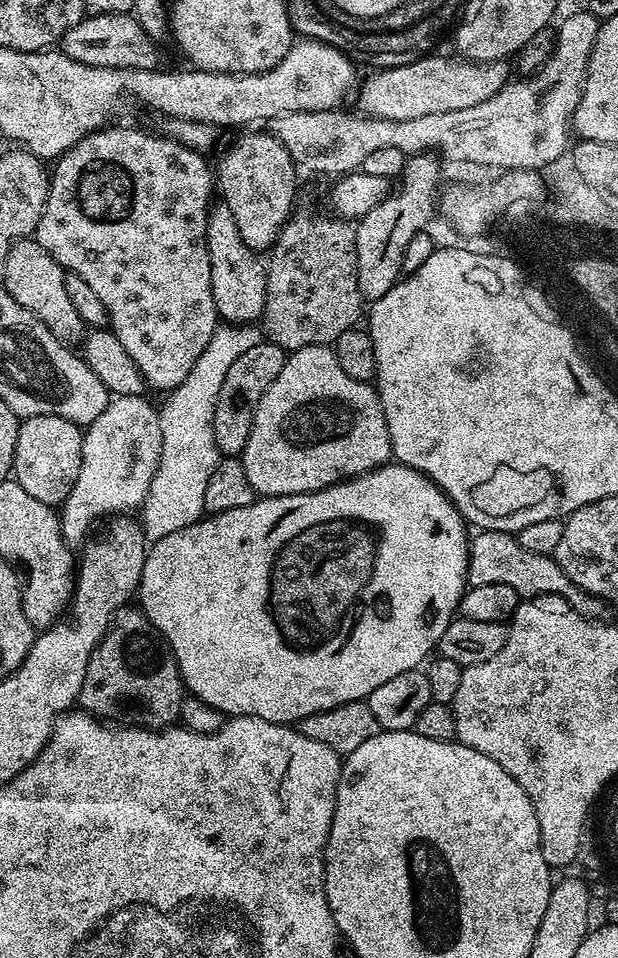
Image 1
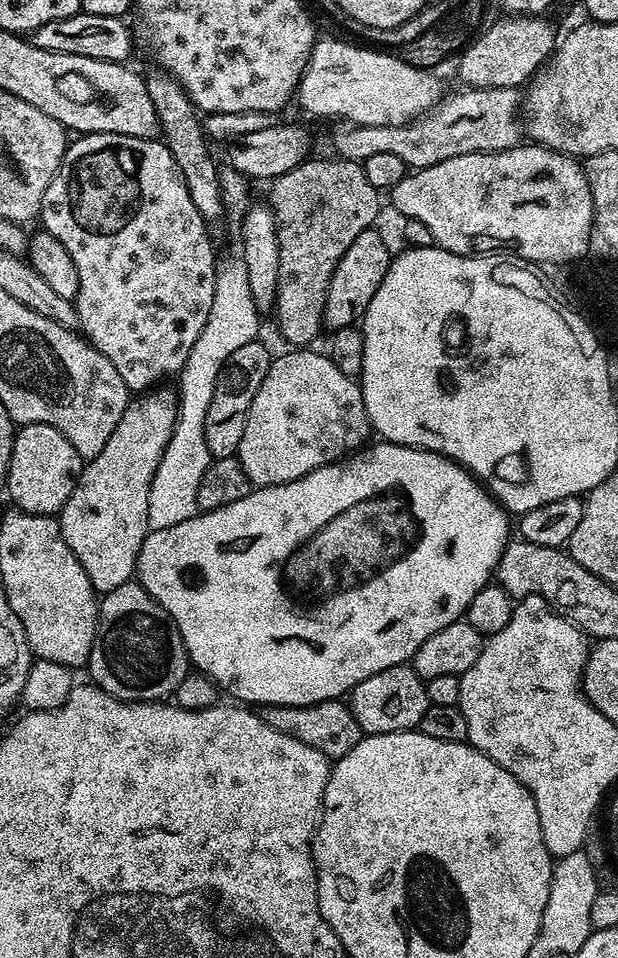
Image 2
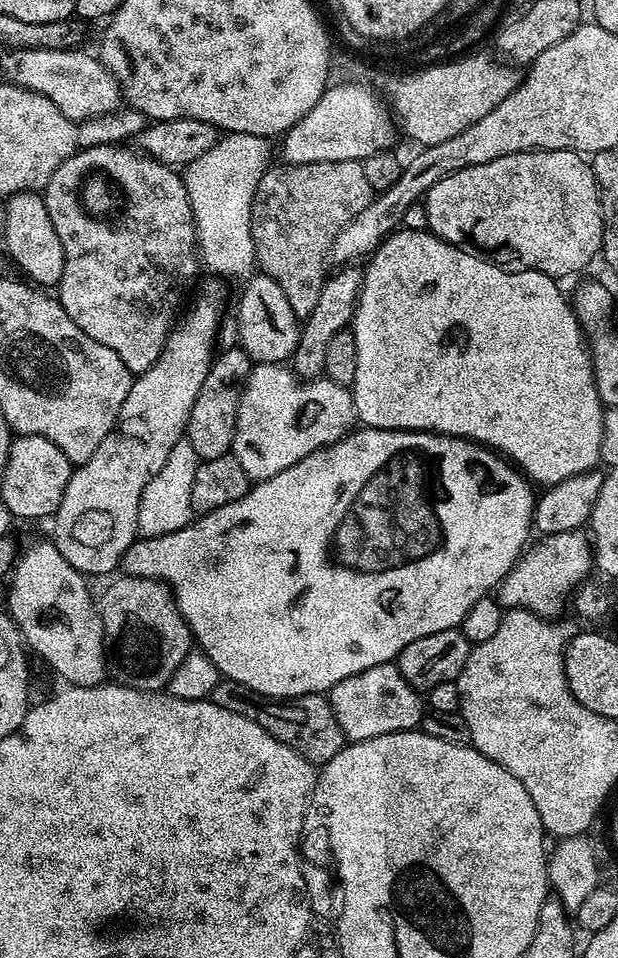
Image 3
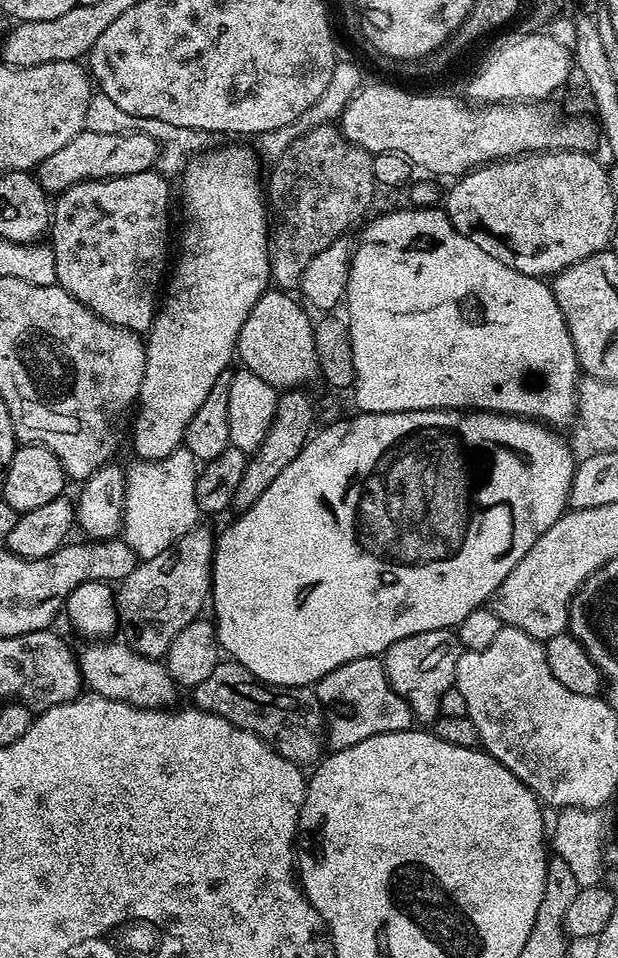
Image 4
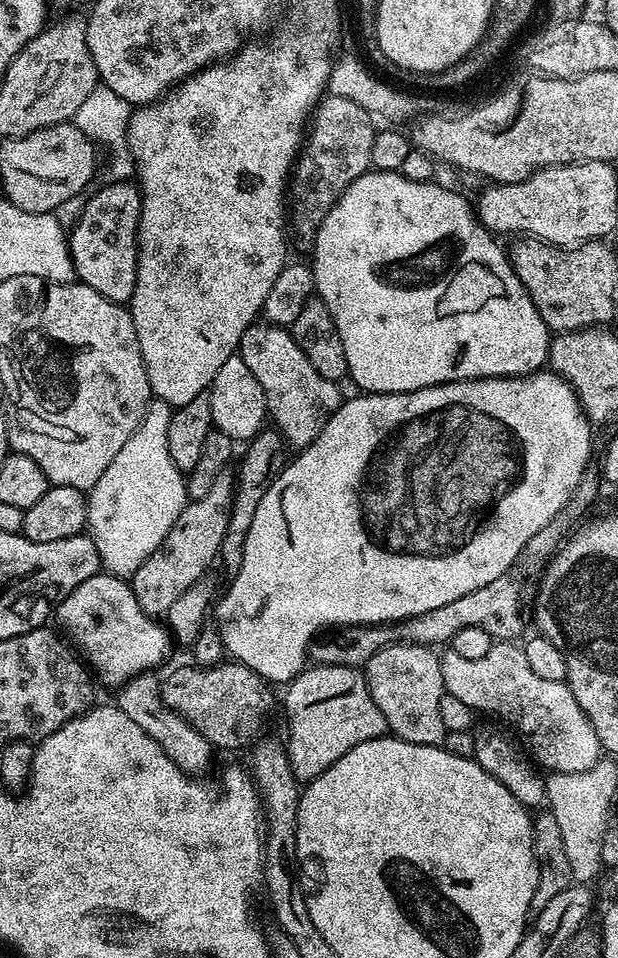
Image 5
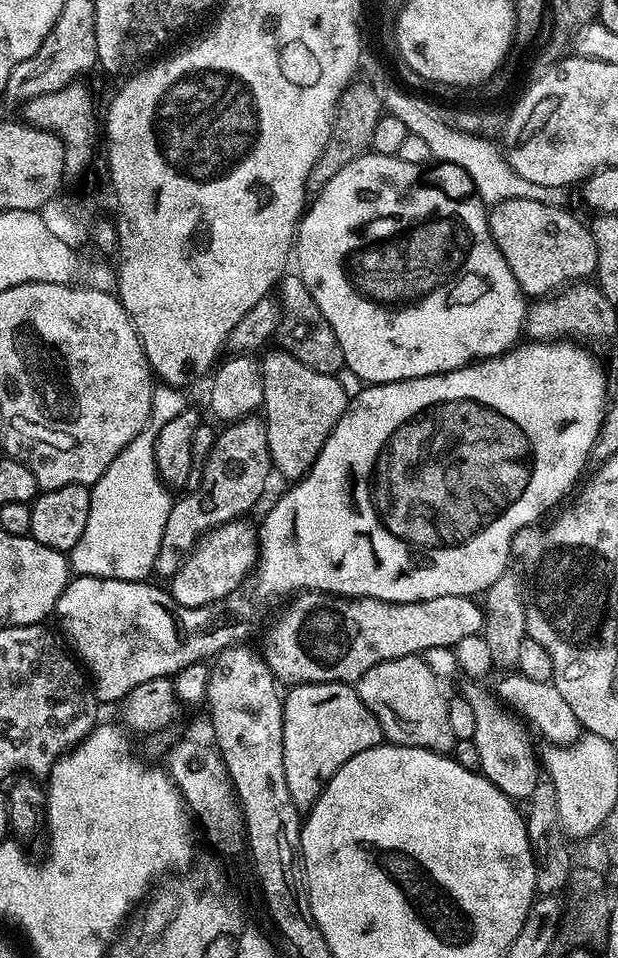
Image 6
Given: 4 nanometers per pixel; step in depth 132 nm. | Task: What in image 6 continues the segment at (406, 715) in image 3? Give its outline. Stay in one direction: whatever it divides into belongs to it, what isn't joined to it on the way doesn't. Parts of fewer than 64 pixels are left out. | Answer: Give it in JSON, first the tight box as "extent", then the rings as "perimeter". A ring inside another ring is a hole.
{"extent":[282,682,385,814],"perimeter":[[[338,682],[294,684],[287,689],[282,726],[282,762],[286,766],[286,787],[301,814],[311,812],[325,784],[354,754],[385,743],[384,731],[374,714],[362,702],[355,687]]]}

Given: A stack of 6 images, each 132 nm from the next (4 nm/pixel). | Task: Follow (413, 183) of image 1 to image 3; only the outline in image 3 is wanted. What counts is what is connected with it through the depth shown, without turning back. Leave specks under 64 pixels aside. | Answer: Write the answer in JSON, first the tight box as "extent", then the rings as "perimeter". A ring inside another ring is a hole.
{"extent":[290,266,364,380],"perimeter":[[[344,266],[336,273],[329,275],[322,286],[322,294],[318,294],[318,303],[314,310],[303,321],[300,330],[300,341],[294,350],[290,367],[301,380],[314,380],[324,376],[326,366],[326,350],[334,338],[334,334],[345,331],[356,315],[356,304],[360,300],[360,291],[364,285],[364,273],[356,266]]]}

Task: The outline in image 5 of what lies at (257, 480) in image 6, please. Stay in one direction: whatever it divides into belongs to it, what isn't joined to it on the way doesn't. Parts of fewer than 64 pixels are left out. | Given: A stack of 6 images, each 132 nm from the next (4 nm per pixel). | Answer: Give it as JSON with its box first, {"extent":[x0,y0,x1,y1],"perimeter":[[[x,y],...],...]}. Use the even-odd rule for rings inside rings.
{"extent":[130,470,234,618],"perimeter":[[[226,470],[214,480],[214,486],[210,486],[209,492],[204,497],[189,500],[182,514],[178,514],[178,522],[174,522],[170,534],[166,534],[162,546],[158,546],[158,550],[154,550],[154,554],[150,554],[150,558],[146,558],[142,566],[138,566],[138,570],[131,573],[130,585],[134,598],[146,615],[151,618],[163,617],[170,610],[170,606],[174,606],[175,600],[182,598],[182,594],[190,590],[190,586],[205,579],[204,571],[215,562],[216,555],[224,544],[224,535],[228,532],[228,526],[233,523],[231,518],[233,491],[234,476],[231,471]]]}

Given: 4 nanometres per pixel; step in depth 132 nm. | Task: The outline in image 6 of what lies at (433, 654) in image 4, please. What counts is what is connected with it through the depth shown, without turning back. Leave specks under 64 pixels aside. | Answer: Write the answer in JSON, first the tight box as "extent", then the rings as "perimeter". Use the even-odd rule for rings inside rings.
{"extent":[356,655,456,754],"perimeter":[[[423,655],[403,656],[382,662],[356,681],[356,693],[378,718],[385,741],[407,748],[425,748],[431,752],[448,754],[456,747],[454,730],[450,730],[449,697],[440,689],[441,677],[426,666]]]}

